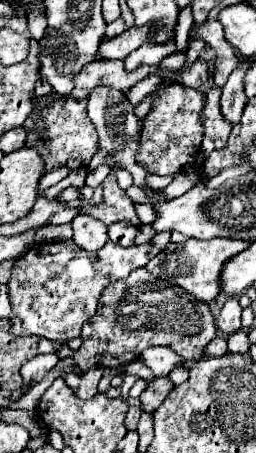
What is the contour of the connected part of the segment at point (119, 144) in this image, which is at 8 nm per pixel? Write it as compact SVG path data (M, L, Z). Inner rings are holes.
M99 85L99 87L95 87L95 89L91 91L91 95L89 95L87 99L89 99L89 101L87 101L87 115L89 115L89 119L95 123L97 135L99 135L99 141L101 141L101 143L99 143L99 145L101 145L101 151L97 151L97 153L93 155L93 159L91 159L91 163L89 163L87 169L95 169L95 167L103 165L103 163L105 163L105 157L107 157L109 153L113 153L113 155L115 155L115 161L123 163L123 169L127 169L127 171L133 175L135 185L141 185L143 189L151 191L151 189L145 185L147 171L143 171L143 167L139 167L139 165L135 163L135 151L137 151L137 147L139 147L139 121L137 121L133 109L129 107L129 103L127 103L127 99L125 99L125 93L119 91L119 89L109 89L109 87L105 87L105 85Z

